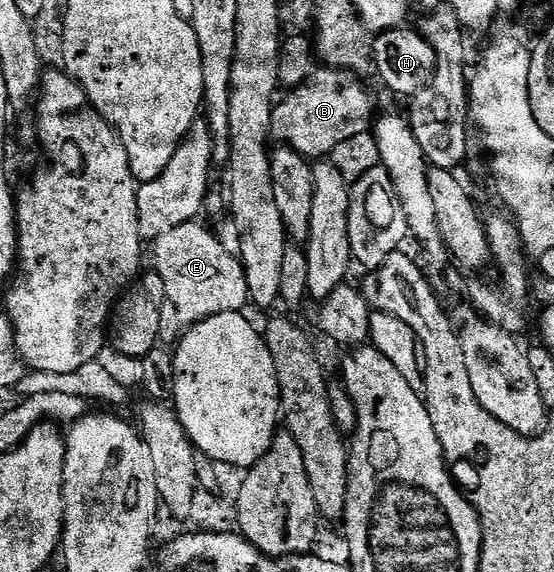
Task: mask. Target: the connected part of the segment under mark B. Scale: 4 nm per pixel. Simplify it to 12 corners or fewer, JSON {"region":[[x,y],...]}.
{"region":[[314,68],[273,106],[272,140],[325,159],[370,132],[373,97]]}

